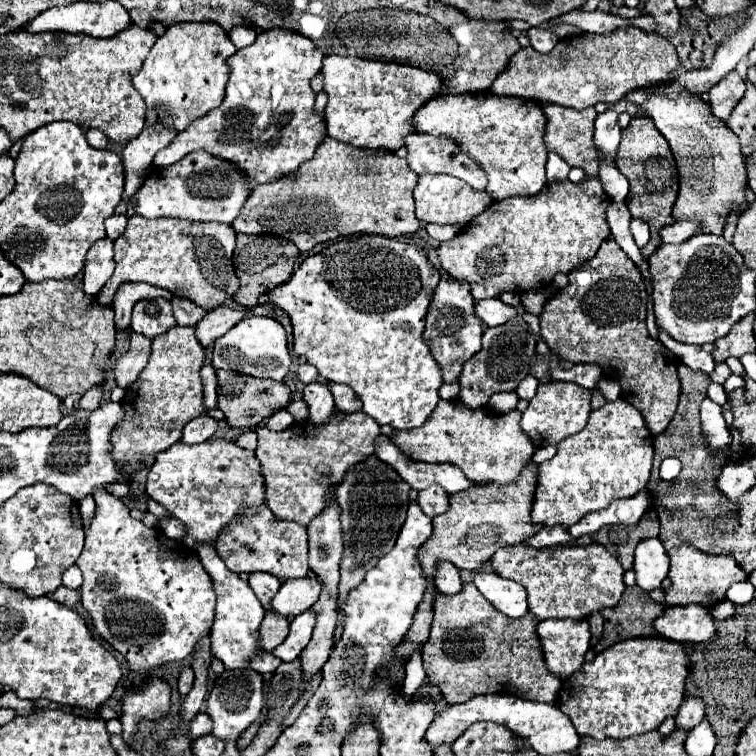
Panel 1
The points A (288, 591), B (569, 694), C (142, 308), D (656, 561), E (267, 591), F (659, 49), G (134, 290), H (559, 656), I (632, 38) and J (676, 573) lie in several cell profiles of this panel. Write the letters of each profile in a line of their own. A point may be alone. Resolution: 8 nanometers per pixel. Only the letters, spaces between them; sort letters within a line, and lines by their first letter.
A
B
C
D
E
F I
G
H
J

